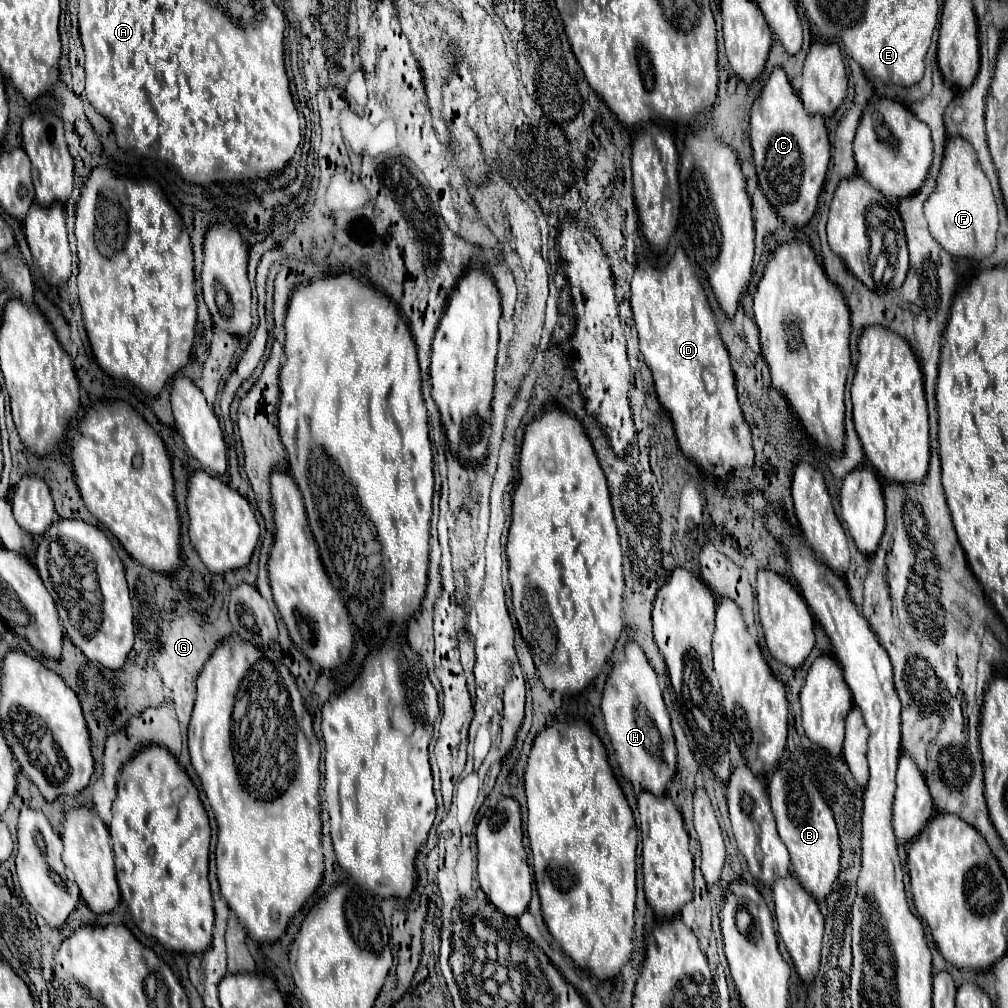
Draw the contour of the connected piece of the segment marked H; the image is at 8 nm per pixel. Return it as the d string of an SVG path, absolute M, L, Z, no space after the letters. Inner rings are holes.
M636 641L626 643L624 647L624 659L614 665L614 669L608 675L608 681L604 685L602 693L602 715L606 731L612 739L612 749L616 755L616 761L620 765L622 775L632 783L640 785L642 789L648 789L654 795L664 795L666 785L672 781L676 773L676 745L674 745L674 733L670 727L670 715L662 699L662 689L658 685L658 675L654 667L648 663L642 647Z

